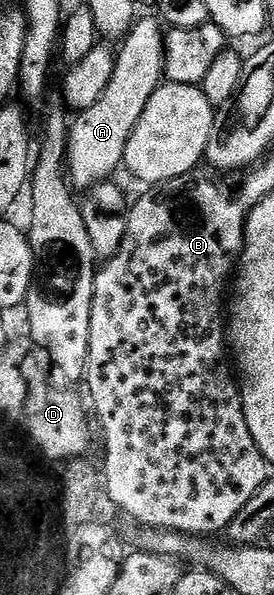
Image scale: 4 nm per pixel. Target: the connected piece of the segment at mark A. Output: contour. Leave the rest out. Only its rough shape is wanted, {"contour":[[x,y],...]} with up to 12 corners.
{"contour":[[135,21],[104,96],[73,119],[75,191],[111,181],[163,85],[164,26]]}

